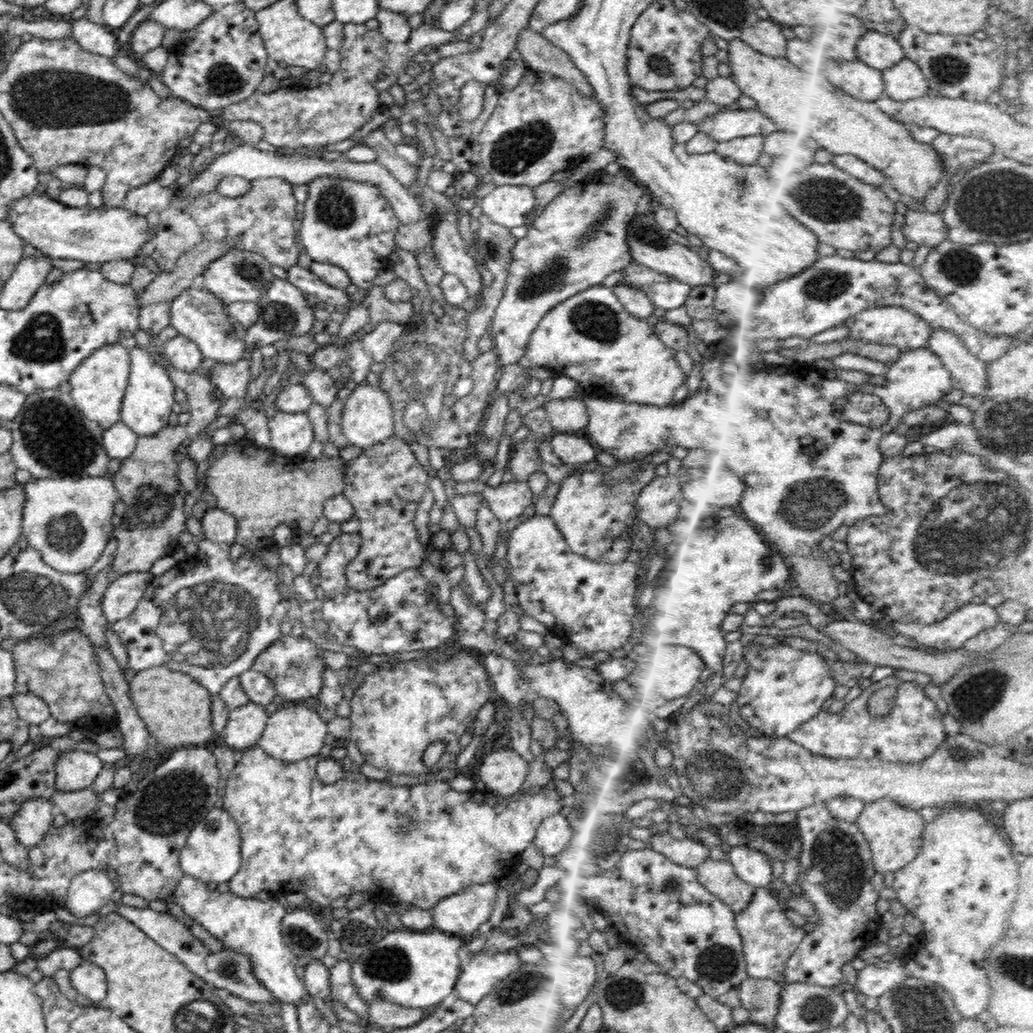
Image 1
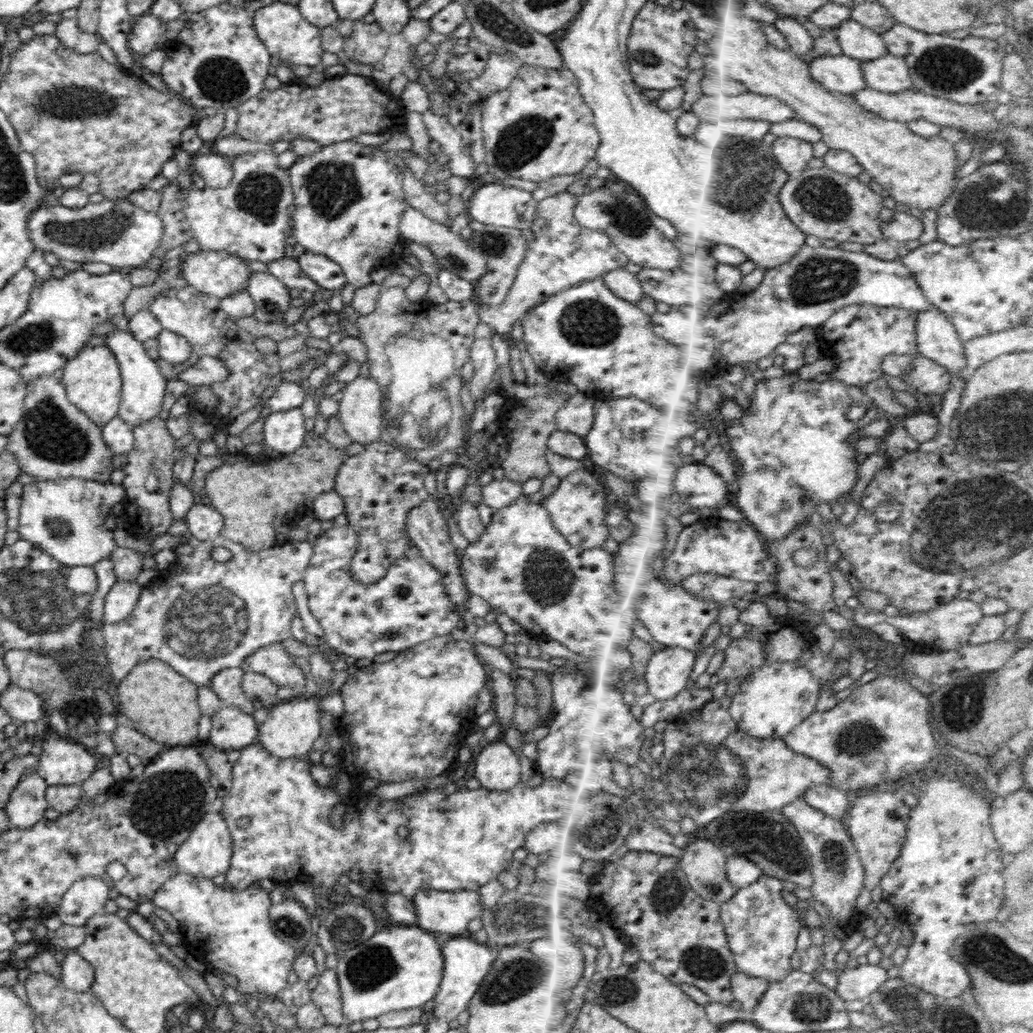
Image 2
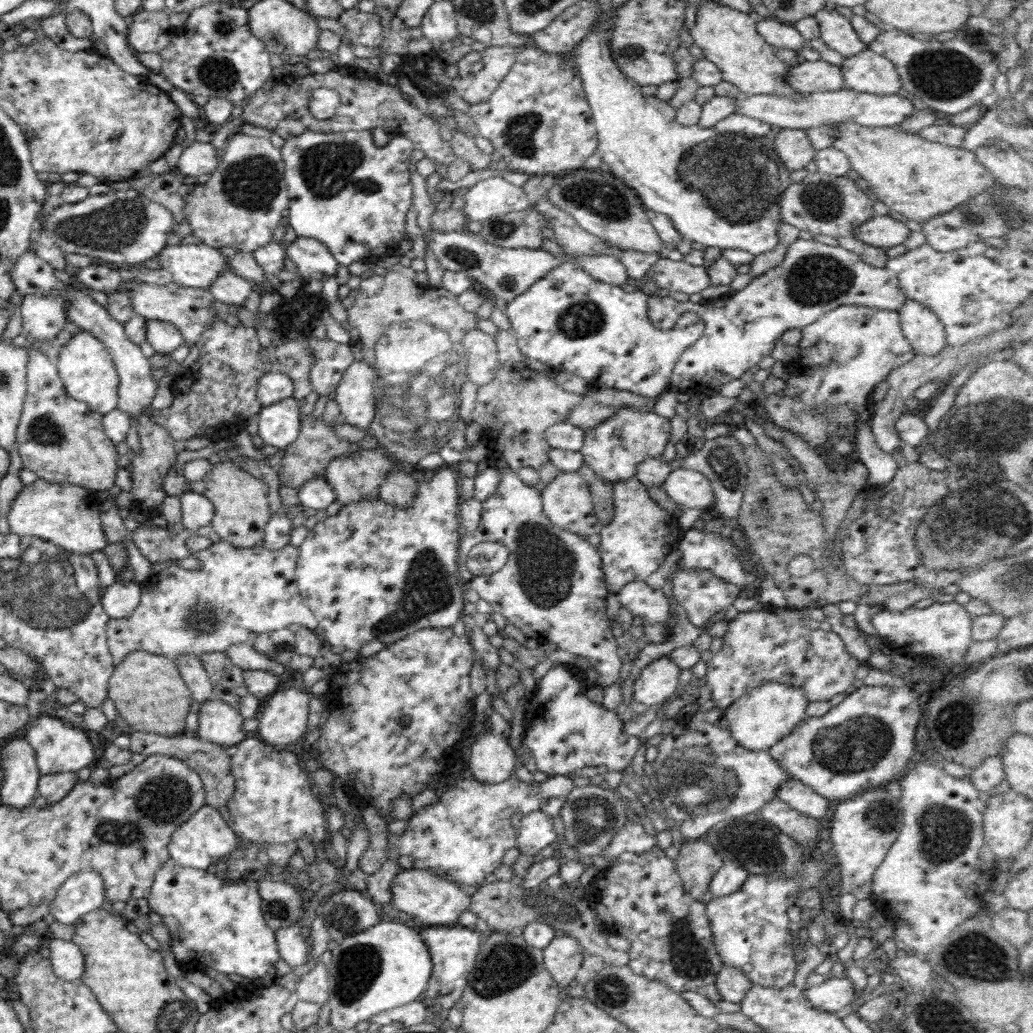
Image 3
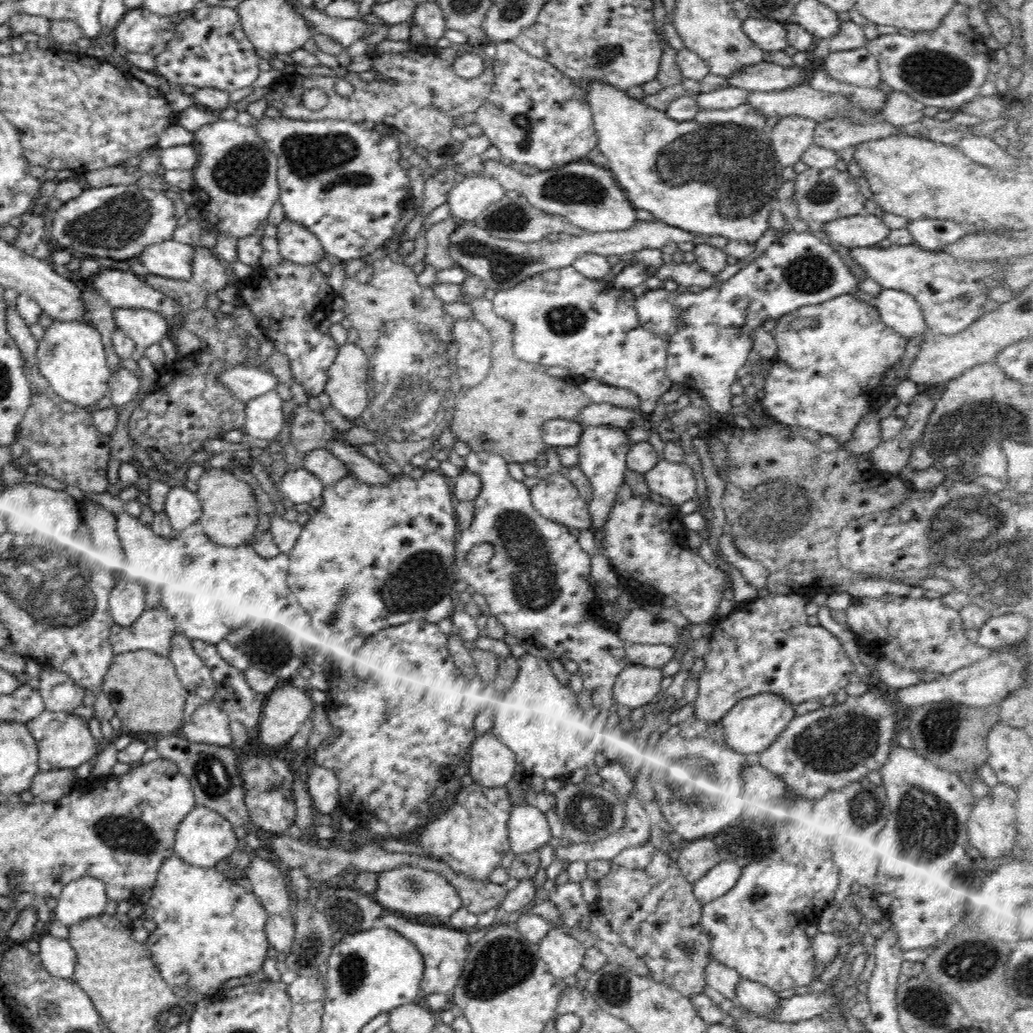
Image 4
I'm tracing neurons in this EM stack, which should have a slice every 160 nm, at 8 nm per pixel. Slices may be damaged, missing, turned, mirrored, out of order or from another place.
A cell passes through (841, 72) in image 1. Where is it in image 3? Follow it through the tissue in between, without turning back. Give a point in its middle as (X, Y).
(816, 76)

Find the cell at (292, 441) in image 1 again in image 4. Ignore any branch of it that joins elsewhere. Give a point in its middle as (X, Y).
(265, 416)

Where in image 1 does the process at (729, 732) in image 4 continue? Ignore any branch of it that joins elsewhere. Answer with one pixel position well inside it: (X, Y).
(786, 686)

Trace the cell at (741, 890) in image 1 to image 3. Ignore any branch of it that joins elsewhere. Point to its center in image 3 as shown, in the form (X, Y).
(697, 864)

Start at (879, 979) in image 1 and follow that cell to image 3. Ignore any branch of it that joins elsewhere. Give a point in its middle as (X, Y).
(834, 994)

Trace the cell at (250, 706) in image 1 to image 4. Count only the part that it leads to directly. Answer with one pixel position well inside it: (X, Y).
(209, 725)

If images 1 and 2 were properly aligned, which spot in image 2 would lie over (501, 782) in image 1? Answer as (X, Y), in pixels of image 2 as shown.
(502, 782)

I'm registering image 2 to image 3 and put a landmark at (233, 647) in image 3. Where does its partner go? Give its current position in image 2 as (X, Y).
(232, 652)

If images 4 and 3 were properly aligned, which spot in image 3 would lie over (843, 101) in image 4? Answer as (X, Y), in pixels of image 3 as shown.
(848, 103)

